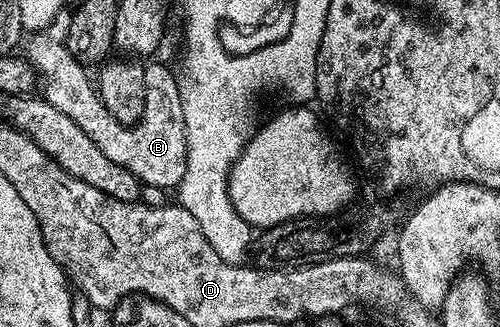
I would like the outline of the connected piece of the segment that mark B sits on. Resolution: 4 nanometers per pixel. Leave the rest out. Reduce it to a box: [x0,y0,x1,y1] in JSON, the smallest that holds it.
[25,34,186,189]

